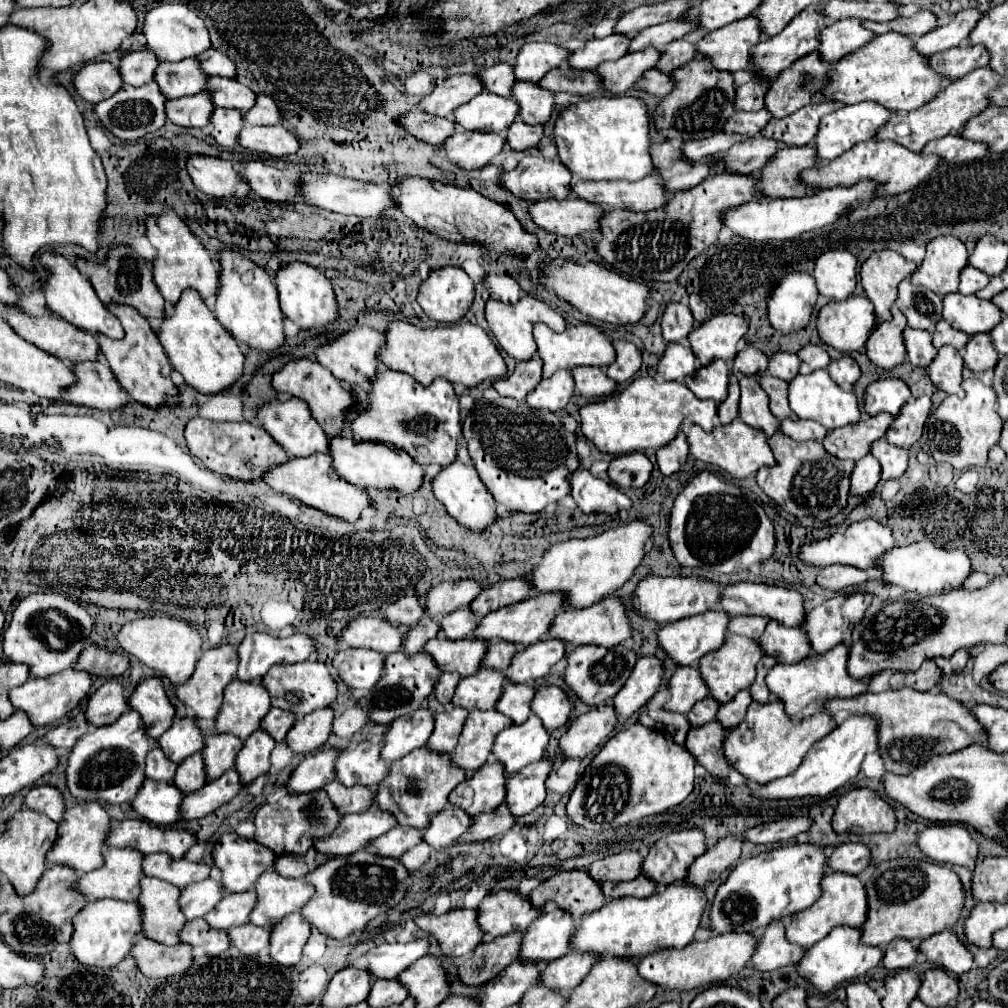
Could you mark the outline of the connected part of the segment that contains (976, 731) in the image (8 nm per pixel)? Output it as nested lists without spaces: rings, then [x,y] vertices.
[[[901,688],[879,694],[867,692],[847,700],[827,700],[825,708],[831,714],[849,710],[853,714],[863,712],[875,716],[879,720],[879,754],[883,756],[887,772],[895,772],[899,776],[907,776],[907,772],[913,772],[913,768],[927,764],[931,756],[957,752],[975,742],[987,742],[987,732],[983,732],[983,726],[979,720],[975,720],[971,708],[955,698],[949,698],[947,694]]]

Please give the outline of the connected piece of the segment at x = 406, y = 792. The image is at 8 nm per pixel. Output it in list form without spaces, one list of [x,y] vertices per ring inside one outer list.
[[[417,748],[415,752],[407,754],[401,760],[395,760],[395,764],[391,764],[389,776],[379,786],[375,786],[375,790],[377,790],[375,802],[379,804],[379,808],[393,812],[397,816],[399,824],[423,830],[423,828],[427,828],[427,820],[431,820],[431,816],[435,812],[441,812],[447,806],[451,790],[455,790],[457,784],[461,784],[463,780],[469,780],[469,778],[471,778],[471,774],[467,770],[461,770],[451,760],[451,754]]]

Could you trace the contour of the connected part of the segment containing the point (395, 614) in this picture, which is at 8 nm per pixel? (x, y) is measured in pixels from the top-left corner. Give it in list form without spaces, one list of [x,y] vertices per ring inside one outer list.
[[[405,596],[387,608],[383,618],[387,618],[391,624],[411,626],[411,624],[417,624],[425,614],[427,614],[427,610],[417,596]]]

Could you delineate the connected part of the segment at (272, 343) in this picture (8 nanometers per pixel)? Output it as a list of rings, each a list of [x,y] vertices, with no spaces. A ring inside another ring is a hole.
[[[221,250],[219,252],[219,292],[215,296],[215,316],[231,332],[239,342],[269,352],[277,350],[283,340],[283,312],[277,300],[277,288],[267,270],[253,260],[245,258],[237,250]]]

